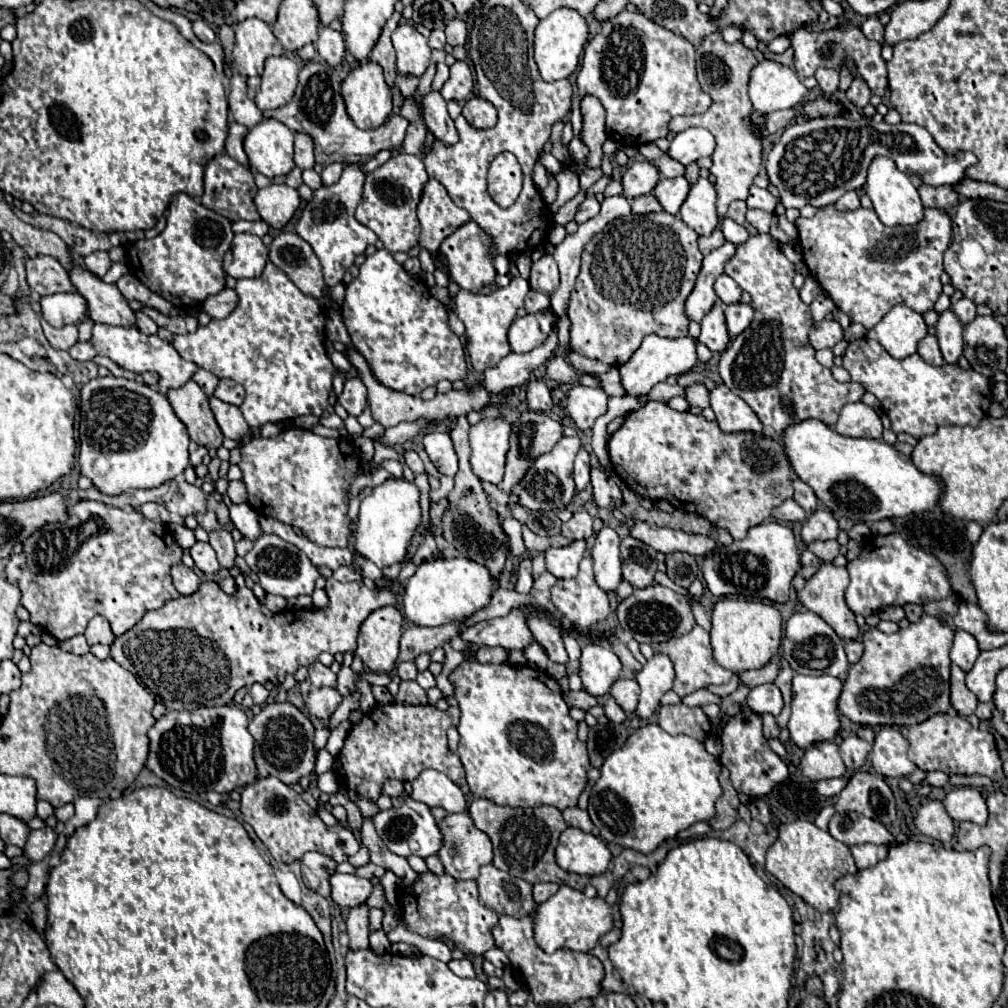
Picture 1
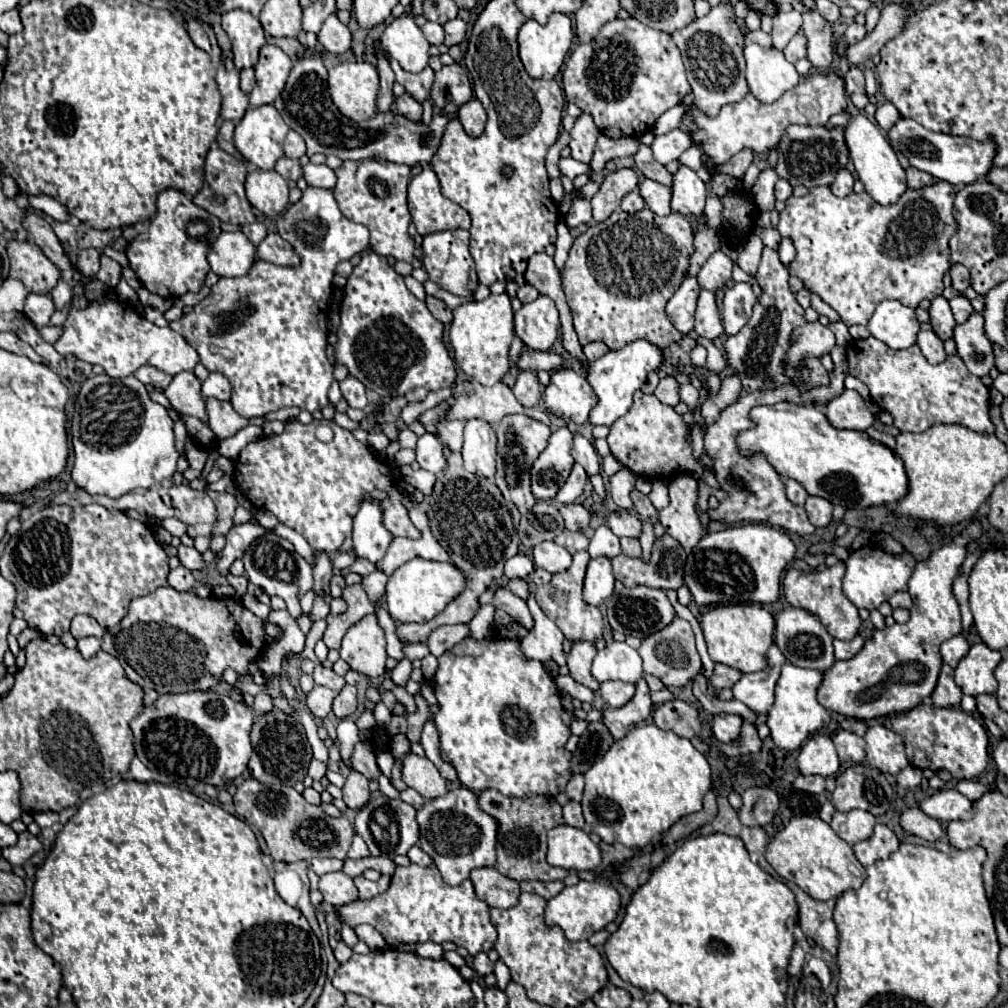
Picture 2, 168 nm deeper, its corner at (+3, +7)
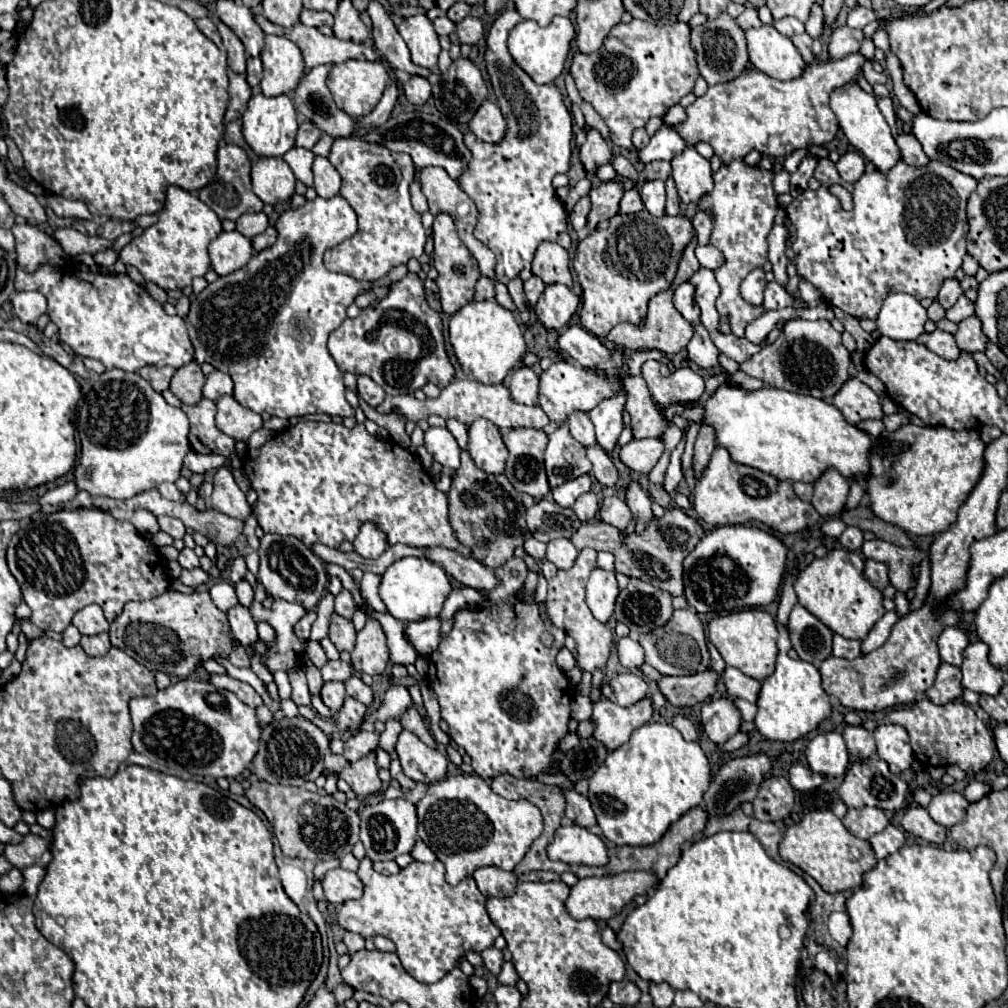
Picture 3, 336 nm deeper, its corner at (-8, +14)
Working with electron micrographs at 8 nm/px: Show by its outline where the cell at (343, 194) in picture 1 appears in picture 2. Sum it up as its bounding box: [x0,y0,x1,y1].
[169,187,369,419]

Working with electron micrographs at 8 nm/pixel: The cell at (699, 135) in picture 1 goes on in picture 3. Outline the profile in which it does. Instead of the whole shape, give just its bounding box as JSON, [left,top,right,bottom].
[638,126,686,164]

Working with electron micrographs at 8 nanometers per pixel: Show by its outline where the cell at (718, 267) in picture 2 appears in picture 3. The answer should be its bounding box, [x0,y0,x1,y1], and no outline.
[696,244,724,270]

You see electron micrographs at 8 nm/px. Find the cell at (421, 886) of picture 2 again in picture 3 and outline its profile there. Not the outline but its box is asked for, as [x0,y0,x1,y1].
[336,858,500,982]

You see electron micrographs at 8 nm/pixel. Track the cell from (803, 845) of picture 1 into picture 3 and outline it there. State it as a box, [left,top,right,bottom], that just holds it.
[780,810,876,892]

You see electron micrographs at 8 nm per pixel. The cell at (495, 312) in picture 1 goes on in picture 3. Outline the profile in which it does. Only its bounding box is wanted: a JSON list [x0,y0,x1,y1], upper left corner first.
[448,300,526,384]

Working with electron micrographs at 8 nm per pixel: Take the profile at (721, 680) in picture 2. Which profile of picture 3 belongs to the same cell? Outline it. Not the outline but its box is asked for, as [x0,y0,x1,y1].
[656,670,718,706]

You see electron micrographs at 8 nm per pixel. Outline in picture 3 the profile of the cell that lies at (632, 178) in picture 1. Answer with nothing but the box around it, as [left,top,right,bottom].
[588,180,622,230]

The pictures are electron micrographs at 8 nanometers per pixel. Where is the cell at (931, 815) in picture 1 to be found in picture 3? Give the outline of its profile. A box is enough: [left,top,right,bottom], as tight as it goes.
[900,806,946,846]

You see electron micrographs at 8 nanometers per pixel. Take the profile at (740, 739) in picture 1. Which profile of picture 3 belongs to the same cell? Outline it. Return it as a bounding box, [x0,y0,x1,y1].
[700,698,742,744]

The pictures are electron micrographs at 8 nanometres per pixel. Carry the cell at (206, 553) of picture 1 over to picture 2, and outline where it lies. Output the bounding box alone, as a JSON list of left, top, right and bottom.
[177,545,205,571]

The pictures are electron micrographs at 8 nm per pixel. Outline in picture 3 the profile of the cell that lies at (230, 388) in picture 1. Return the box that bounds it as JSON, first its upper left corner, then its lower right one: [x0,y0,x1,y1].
[202,370,234,402]

